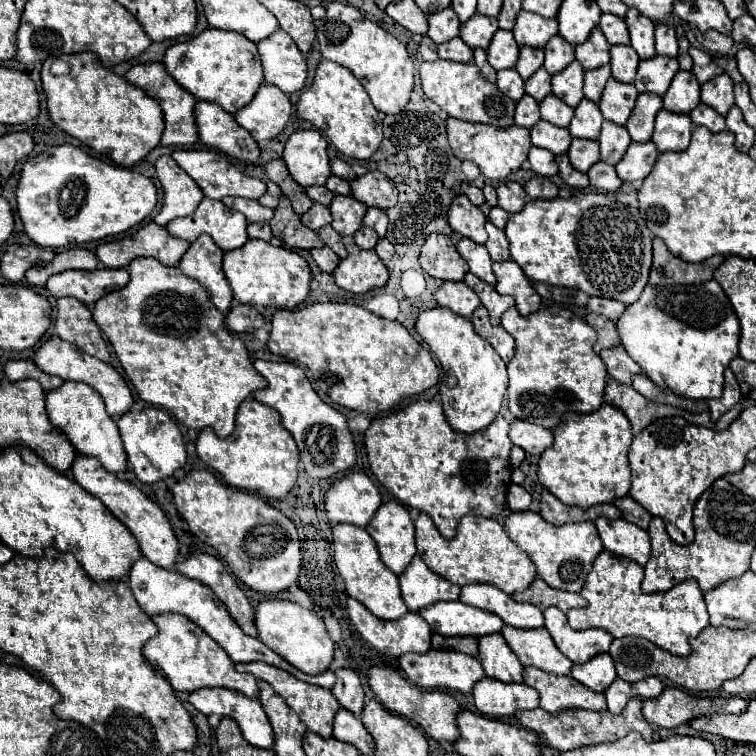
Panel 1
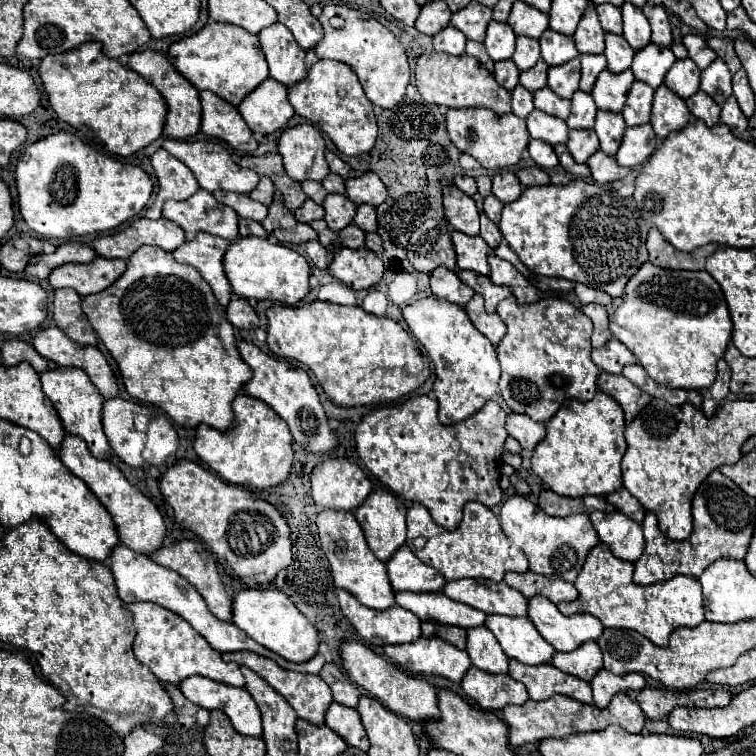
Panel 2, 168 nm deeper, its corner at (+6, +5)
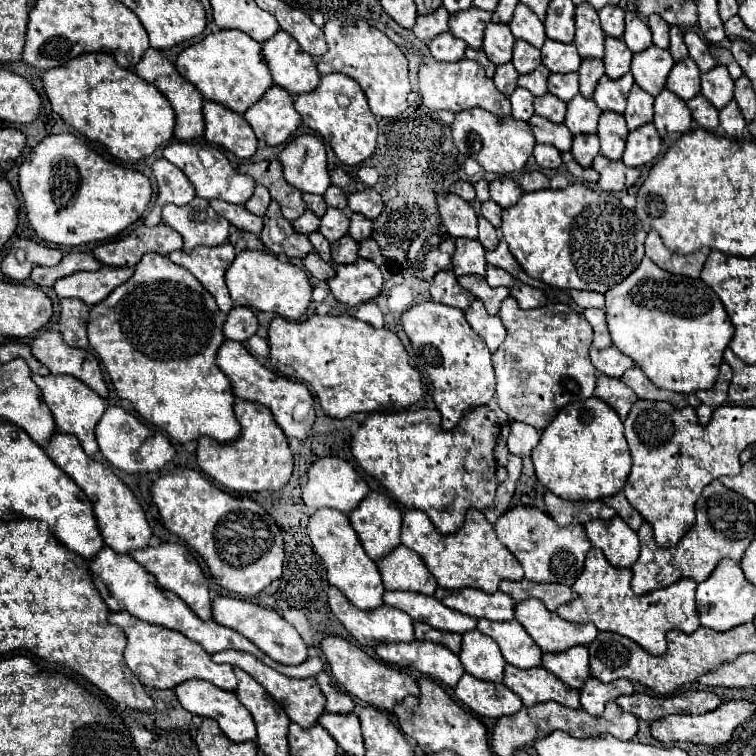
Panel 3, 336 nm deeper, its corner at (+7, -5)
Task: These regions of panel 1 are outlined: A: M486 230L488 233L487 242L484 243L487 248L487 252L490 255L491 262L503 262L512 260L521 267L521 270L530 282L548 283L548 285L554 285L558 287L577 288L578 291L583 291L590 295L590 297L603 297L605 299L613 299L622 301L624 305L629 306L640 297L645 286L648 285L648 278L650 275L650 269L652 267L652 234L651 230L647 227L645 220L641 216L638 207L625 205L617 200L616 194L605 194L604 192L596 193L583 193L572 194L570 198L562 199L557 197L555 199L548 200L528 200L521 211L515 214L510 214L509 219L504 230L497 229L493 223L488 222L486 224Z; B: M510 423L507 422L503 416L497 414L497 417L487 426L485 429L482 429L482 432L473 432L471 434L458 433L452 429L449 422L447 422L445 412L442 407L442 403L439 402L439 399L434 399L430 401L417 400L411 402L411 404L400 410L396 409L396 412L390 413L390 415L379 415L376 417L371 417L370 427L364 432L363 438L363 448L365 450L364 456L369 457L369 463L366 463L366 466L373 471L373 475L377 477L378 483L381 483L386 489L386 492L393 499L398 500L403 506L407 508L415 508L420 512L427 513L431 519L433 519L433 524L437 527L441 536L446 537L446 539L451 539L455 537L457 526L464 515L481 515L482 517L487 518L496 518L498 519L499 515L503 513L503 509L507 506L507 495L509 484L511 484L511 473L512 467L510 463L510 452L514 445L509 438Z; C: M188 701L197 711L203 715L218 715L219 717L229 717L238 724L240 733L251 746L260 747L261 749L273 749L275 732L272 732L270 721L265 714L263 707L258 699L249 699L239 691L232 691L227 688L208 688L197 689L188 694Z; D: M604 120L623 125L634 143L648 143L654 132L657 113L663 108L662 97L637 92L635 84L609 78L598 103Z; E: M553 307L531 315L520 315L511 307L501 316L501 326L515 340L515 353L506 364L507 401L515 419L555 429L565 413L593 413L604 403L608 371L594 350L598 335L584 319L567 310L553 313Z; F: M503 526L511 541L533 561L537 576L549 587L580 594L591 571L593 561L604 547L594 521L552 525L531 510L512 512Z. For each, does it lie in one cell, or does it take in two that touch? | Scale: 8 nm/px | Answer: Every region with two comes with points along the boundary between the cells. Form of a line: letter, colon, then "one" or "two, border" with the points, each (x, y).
A: two, border (504, 230), (508, 244), (511, 258)
B: one
C: one
D: two, border (640, 94), (634, 102), (625, 125)
E: one
F: one

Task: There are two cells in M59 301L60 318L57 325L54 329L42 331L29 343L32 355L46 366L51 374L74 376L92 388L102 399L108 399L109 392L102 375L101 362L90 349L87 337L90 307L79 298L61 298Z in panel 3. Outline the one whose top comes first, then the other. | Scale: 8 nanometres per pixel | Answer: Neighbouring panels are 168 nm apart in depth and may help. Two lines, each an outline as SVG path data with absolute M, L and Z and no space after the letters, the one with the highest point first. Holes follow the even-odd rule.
M61 298L56 330L71 348L89 349L87 322L90 307L79 298Z
M56 328L42 331L29 343L32 355L51 374L69 375L82 380L102 399L108 399L108 387L102 375L101 362L92 349L71 348Z

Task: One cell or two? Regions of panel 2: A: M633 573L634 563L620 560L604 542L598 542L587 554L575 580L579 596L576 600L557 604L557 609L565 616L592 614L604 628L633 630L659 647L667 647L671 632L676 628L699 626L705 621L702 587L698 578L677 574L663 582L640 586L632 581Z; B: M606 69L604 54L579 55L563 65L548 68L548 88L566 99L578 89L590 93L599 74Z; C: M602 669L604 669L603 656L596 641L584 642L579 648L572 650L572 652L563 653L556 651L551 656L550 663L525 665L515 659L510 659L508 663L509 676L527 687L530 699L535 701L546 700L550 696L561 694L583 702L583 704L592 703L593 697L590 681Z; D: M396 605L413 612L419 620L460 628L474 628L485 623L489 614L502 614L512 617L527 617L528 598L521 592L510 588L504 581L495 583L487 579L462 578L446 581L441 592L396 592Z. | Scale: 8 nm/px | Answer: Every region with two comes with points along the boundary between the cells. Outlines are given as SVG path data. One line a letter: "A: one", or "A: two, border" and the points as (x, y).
A: one
B: two, border (578, 56), (580, 63), (580, 88)
C: two, border (550, 663), (562, 671), (576, 675), (589, 682)
D: two, border (441, 591), (449, 597), (470, 607), (481, 609), (487, 614)

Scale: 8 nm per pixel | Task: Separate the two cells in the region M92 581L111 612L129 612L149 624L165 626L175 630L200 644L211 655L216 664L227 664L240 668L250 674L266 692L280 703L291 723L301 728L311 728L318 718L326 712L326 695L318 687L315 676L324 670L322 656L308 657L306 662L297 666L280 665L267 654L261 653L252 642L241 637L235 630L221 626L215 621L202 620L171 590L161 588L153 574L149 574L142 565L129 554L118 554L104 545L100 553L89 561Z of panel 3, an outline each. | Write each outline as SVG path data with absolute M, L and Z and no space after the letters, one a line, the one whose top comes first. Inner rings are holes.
M104 545L100 553L92 561L89 561L89 565L92 581L94 581L98 593L100 593L100 596L102 596L111 612L129 612L132 616L149 622L149 624L158 624L169 628L169 630L178 631L187 636L187 638L190 638L190 640L194 640L194 642L200 644L204 648L204 651L210 655L224 652L224 650L247 652L260 659L269 668L290 678L315 678L317 674L324 670L323 659L320 655L308 657L306 662L302 662L302 664L297 666L280 665L280 663L269 658L267 654L261 653L260 649L257 649L257 646L252 645L252 642L241 637L241 634L236 633L235 630L221 626L221 624L215 621L202 620L182 601L180 596L177 596L171 590L161 588L157 584L154 575L149 574L129 554L118 554L112 548L109 548L109 546Z
M224 650L224 652L218 652L211 655L211 657L212 661L216 662L216 664L227 664L234 668L240 668L240 670L250 674L258 684L261 684L266 689L266 692L276 702L280 703L280 706L288 714L291 723L298 724L301 728L311 728L313 724L318 723L318 718L326 712L326 695L318 687L315 678L296 679L284 676L284 674L280 674L280 672L266 666L266 664L252 654L239 650Z

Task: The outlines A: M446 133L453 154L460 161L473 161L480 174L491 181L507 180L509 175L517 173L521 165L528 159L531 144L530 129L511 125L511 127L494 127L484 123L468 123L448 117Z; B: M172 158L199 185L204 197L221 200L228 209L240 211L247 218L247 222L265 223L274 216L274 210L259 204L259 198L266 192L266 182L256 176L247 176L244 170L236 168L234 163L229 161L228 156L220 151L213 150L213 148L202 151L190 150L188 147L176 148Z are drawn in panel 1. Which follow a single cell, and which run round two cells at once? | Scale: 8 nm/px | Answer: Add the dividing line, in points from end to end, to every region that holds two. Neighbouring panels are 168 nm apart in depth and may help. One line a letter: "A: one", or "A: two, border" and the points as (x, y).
A: one
B: two, border (220, 199), (223, 196), (232, 195), (258, 200)

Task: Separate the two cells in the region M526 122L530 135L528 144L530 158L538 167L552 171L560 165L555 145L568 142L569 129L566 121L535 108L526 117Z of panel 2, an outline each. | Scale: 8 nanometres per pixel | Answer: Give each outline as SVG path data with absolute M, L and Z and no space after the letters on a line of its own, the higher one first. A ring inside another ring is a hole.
M535 108L526 117L530 139L543 140L551 146L566 144L568 142L568 126L562 118L546 114Z
M530 139L528 144L530 158L534 160L538 167L552 171L560 165L554 146L546 144L543 140Z

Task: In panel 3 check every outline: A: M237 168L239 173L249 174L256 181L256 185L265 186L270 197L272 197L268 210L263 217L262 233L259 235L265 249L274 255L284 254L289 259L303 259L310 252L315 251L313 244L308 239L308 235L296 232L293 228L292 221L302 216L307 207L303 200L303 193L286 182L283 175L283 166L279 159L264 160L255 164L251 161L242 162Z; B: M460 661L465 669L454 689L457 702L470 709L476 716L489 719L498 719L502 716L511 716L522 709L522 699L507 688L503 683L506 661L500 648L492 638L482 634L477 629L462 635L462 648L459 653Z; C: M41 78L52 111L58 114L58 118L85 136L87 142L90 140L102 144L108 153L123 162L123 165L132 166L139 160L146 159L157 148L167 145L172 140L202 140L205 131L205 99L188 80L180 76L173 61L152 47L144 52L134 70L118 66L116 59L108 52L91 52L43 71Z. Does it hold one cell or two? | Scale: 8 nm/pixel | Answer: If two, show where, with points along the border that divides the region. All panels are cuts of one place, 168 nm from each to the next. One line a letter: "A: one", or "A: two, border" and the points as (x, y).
A: two, border (272, 200), (279, 205), (280, 213), (291, 222)
B: two, border (465, 673), (470, 673), (479, 679), (502, 683)
C: two, border (134, 70), (144, 80), (151, 83), (171, 105), (174, 113), (173, 139)

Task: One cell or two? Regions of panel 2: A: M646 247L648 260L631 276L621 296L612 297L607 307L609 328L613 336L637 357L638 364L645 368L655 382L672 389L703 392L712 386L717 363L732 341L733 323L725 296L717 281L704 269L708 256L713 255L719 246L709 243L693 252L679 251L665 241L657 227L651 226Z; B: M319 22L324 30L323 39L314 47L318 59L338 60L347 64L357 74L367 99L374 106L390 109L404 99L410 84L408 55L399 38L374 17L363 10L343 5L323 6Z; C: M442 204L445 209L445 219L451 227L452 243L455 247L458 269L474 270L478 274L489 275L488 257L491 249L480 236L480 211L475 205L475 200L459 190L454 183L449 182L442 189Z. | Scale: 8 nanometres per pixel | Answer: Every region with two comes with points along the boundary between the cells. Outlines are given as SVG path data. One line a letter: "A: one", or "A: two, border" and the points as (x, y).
A: two, border (648, 259), (661, 267), (689, 270), (704, 269)
B: one
C: two, border (451, 230), (462, 231), (469, 235), (479, 235)

